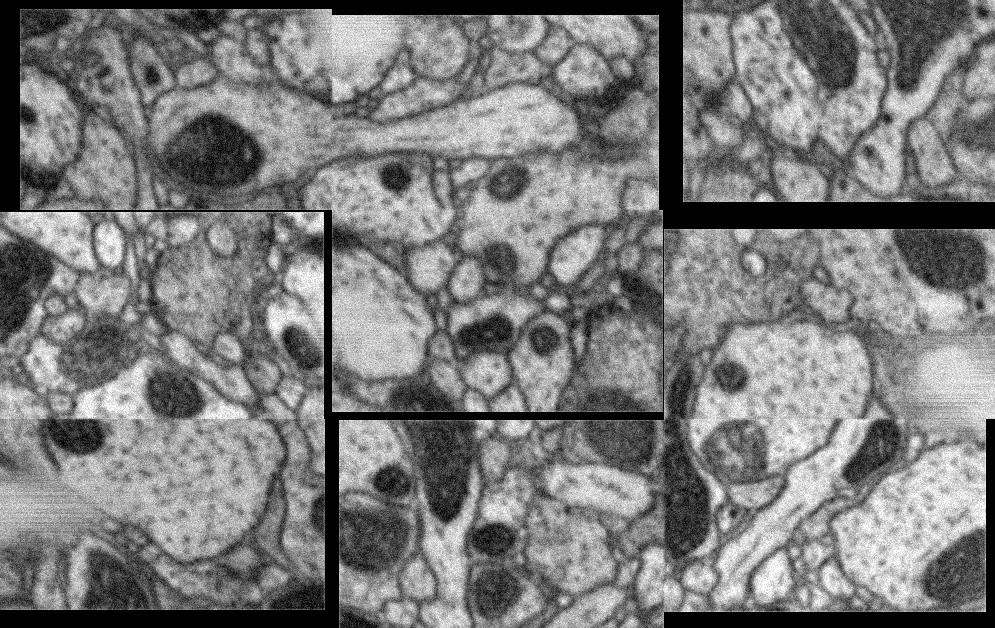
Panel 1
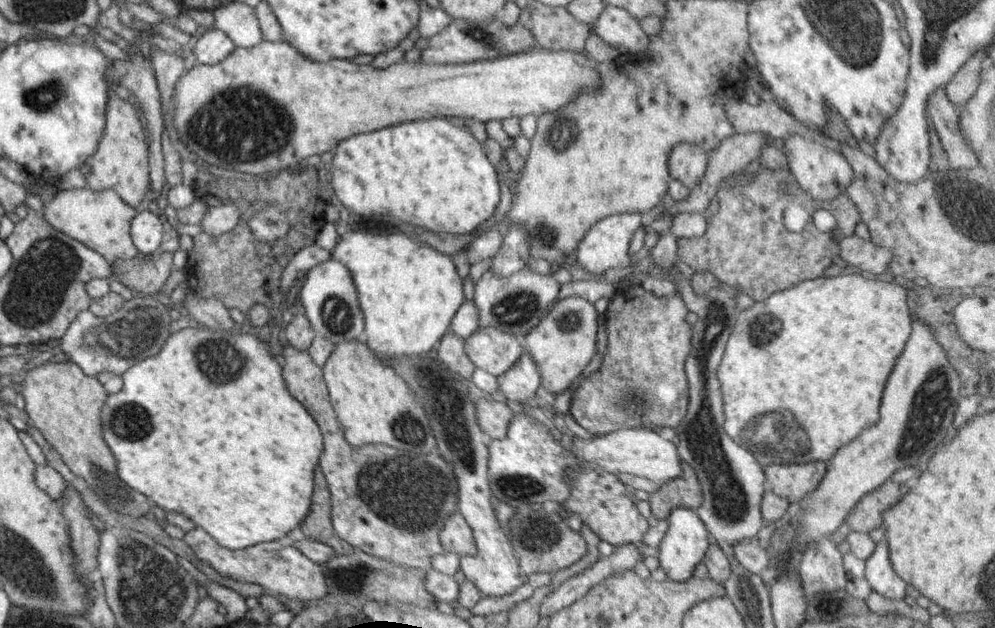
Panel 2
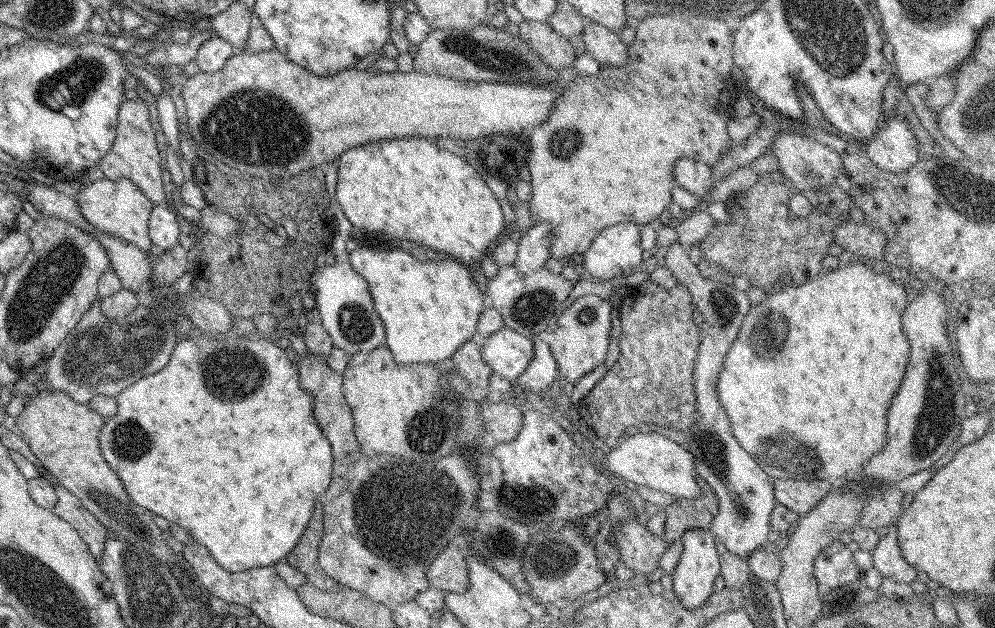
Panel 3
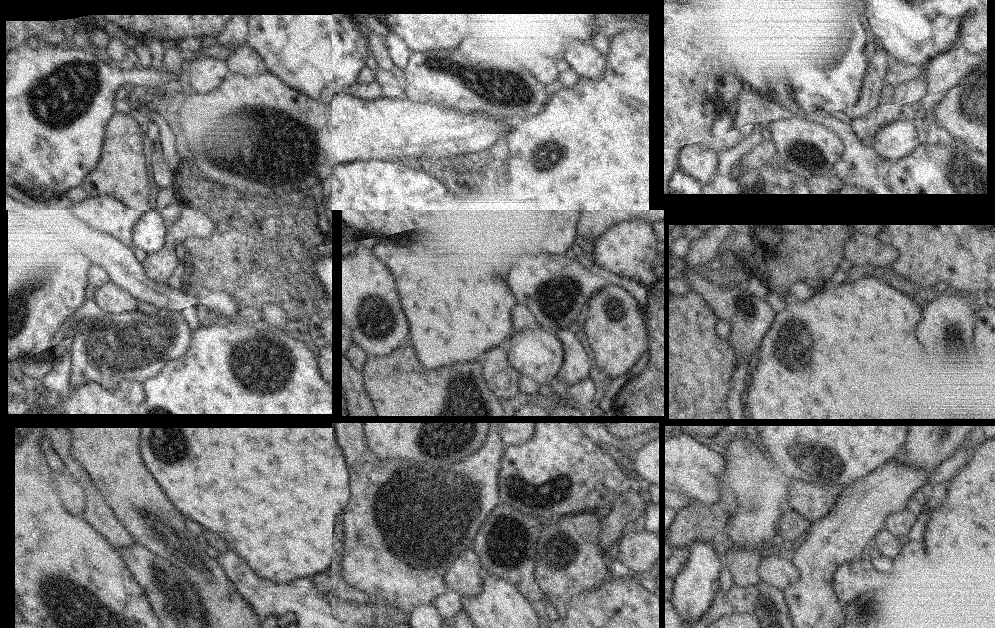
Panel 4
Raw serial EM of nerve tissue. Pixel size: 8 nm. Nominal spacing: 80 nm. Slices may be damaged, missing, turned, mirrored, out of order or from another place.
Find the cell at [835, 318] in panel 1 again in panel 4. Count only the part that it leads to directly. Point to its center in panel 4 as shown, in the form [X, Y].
[863, 250]

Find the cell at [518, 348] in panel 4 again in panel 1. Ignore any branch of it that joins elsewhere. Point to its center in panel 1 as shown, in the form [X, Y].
[488, 372]

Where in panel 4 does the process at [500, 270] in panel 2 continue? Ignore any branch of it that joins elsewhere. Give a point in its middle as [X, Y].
[560, 233]

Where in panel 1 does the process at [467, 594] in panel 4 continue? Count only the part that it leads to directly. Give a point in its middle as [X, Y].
[418, 582]

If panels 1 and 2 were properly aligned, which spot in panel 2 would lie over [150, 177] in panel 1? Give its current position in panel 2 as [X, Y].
[163, 160]

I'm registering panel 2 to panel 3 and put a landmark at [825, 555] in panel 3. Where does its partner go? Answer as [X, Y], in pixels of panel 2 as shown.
[815, 556]

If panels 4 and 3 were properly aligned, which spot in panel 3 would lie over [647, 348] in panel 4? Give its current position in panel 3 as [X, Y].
[613, 351]

